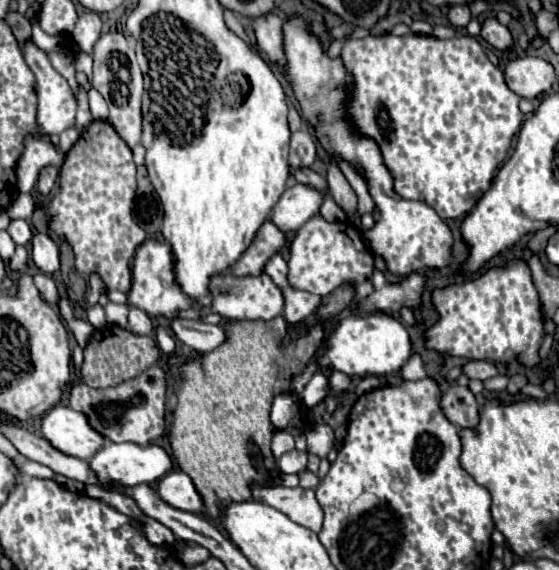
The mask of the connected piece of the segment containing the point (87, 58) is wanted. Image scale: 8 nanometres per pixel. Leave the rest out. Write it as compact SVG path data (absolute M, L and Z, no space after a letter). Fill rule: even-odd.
M81 53L81 55L79 55L79 59L75 61L75 65L77 65L77 71L83 71L83 73L89 77L89 81L91 81L91 73L93 73L93 69L91 69L91 65L93 65L91 55Z

